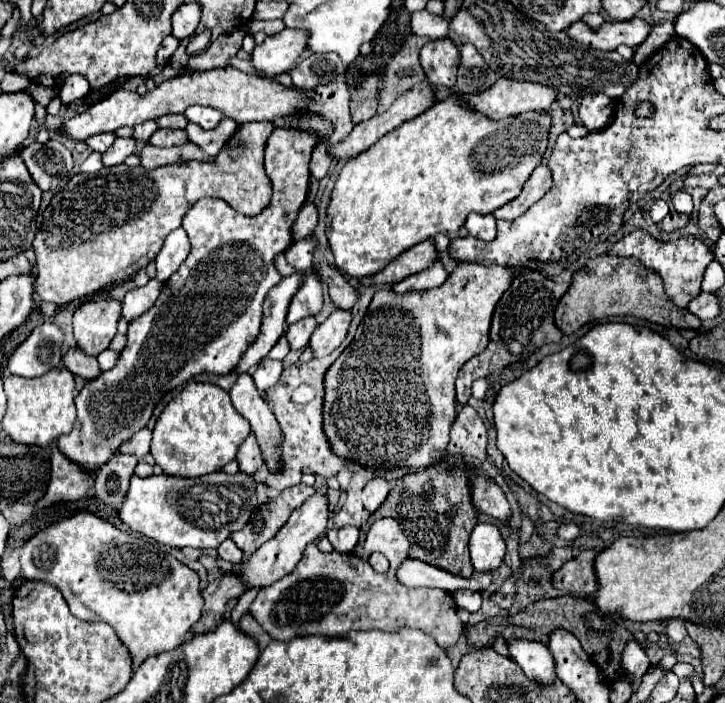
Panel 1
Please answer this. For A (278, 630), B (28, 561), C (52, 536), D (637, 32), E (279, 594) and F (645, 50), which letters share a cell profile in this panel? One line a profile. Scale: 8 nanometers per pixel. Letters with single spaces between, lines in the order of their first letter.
A E
B C
D
F

